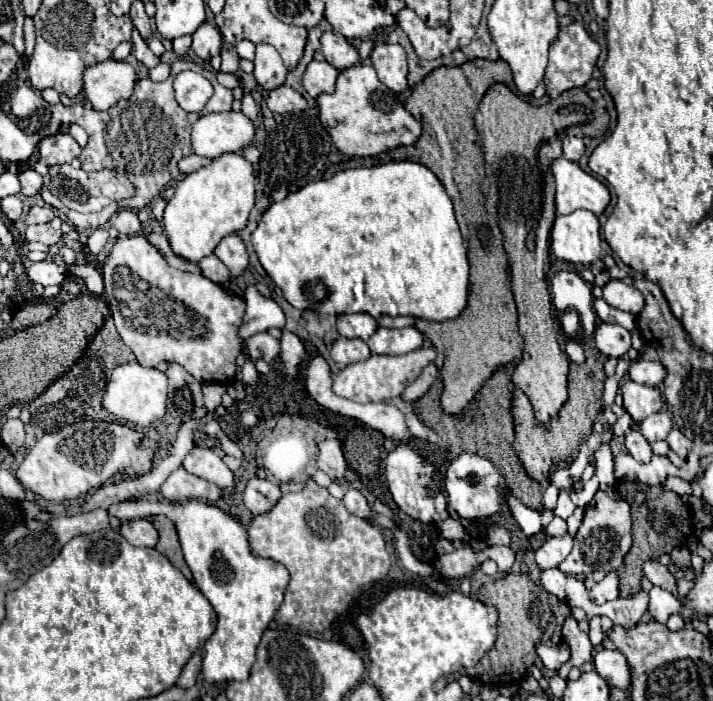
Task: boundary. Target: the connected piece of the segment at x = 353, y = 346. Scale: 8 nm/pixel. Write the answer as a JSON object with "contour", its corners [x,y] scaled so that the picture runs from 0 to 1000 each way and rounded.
{"contour":[[[478,481],[464,495],[464,512],[475,524],[484,524],[484,521],[492,521],[492,518],[509,515],[518,506],[520,506],[518,504],[518,495],[506,484],[484,484],[484,481]]]}

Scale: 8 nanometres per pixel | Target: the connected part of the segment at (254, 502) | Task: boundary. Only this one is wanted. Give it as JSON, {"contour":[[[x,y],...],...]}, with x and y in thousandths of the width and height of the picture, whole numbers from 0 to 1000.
{"contour":[[[363,680],[348,686],[341,700],[341,718],[355,735],[374,732],[391,715],[391,709],[394,709],[391,692],[377,683],[363,683]]]}

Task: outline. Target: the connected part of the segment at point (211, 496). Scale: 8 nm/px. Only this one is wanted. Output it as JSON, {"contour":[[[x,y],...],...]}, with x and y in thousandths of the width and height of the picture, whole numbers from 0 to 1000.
{"contour":[[[257,666],[243,672],[234,686],[226,692],[226,703],[234,715],[259,715],[259,712],[288,712],[293,718],[304,715],[310,698],[282,680],[262,675]]]}

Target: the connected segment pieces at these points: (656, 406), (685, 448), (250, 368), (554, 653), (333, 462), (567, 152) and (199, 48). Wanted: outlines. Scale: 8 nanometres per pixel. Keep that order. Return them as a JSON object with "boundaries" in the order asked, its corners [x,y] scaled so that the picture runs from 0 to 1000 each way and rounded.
{"boundaries":[[[[879,541],[871,549],[871,563],[874,563],[877,586],[888,595],[891,603],[899,603],[899,598],[927,586],[927,581],[930,581],[930,566],[921,552],[896,549],[885,541]]],[[[944,612],[941,618],[938,618],[938,623],[935,623],[935,632],[938,632],[938,638],[955,652],[955,655],[961,655],[964,652],[964,646],[969,643],[969,638],[972,638],[972,632],[952,615],[952,612]]],[[[344,515],[341,526],[338,526],[338,549],[349,552],[349,549],[358,549],[358,544],[360,544],[360,526],[355,518]]],[[[753,917],[750,929],[759,937],[764,954],[770,954],[770,957],[781,957],[792,943],[798,943],[798,920],[795,917],[787,917],[787,920]]],[[[456,626],[447,632],[447,652],[445,666],[456,672],[464,683],[481,683],[484,678],[484,652],[478,646],[478,632],[473,626]]],[[[795,195],[795,198],[790,201],[790,224],[792,224],[792,227],[809,233],[818,218],[820,218],[820,204],[818,204],[818,198],[812,198],[812,195]]],[[[285,33],[273,47],[271,47],[271,73],[279,84],[296,84],[302,78],[307,78],[310,73],[310,47],[304,44],[302,36],[296,33]]]]}

